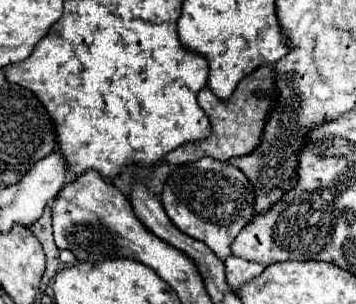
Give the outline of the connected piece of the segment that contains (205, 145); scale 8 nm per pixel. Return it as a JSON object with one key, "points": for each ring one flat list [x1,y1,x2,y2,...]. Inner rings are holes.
{"points":[[266,65,258,67,254,73,250,73,248,77,244,77,240,81,234,95,226,101,218,99,208,87,204,87,198,95,198,105,204,109,204,113,212,121,212,135,202,141,186,143,186,145,174,149,172,153,166,155,164,161,172,163,172,165,182,165,182,163,194,163,202,157,212,157,212,159,226,163,232,157,242,157,242,155,252,153,252,149,256,149,256,145,260,145,260,137,264,131,264,119,268,119,272,103,276,101,274,77,276,77,274,67,266,67]]}

